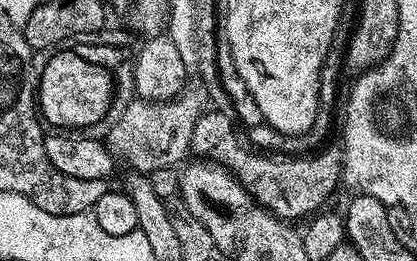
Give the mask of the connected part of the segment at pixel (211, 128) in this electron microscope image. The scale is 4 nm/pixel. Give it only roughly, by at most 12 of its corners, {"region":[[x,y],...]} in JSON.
{"region":[[206,110],[192,151],[228,168],[286,222],[324,209],[343,152],[246,146],[232,115]]}

